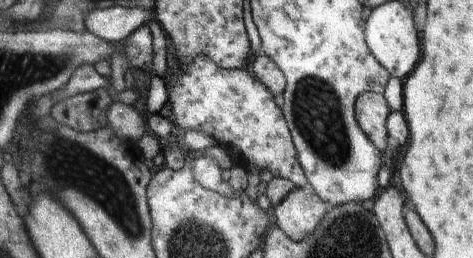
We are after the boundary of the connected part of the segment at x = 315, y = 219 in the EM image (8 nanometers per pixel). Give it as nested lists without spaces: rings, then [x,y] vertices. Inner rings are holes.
[[[295,187],[285,200],[275,206],[275,222],[291,240],[301,242],[301,238],[305,238],[307,232],[319,224],[329,208],[329,203],[323,202],[317,193],[309,194]]]

